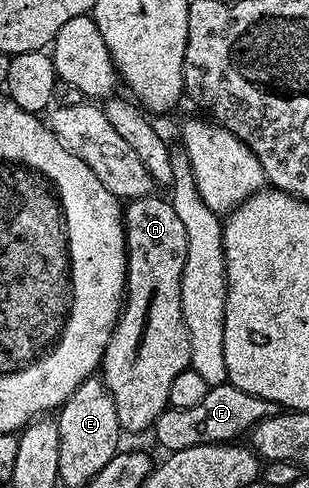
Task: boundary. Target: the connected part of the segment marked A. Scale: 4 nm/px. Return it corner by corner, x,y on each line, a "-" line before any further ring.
158,194
141,196
138,200
130,200
124,205
123,219
125,222
125,295
121,315
117,317
117,325
113,327
111,338
107,342
105,357
101,359
100,375
105,381
107,390
115,402
115,414
119,418
122,429
126,433
141,432
152,429
153,424
159,418
159,414
169,407
169,395
171,394
171,382
175,382
184,368
189,367
191,358
191,342
187,334
187,326
183,322
183,306
181,305
181,279
183,278
183,262
187,262
187,230
183,230
183,222
179,214
175,214
172,203

